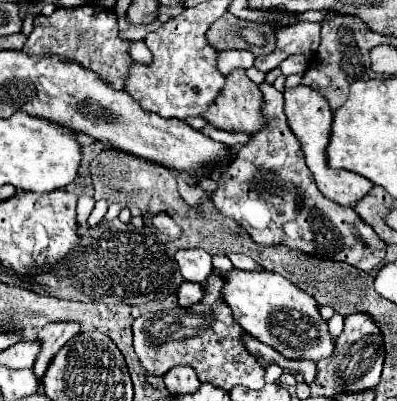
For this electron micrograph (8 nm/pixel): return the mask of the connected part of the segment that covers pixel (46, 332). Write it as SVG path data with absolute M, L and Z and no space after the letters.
M51 322L47 326L43 326L39 332L37 332L37 340L41 344L41 350L35 358L35 364L33 364L33 372L37 376L37 382L41 384L41 378L45 374L45 370L49 368L51 360L55 358L55 354L61 350L61 346L71 340L75 334L79 332L77 324L73 322Z

